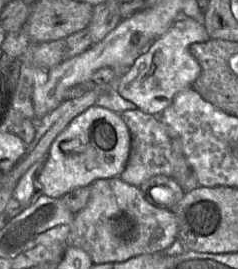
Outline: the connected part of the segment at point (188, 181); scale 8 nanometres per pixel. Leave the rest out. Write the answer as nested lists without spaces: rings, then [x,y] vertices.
[[[139,109],[124,111],[119,115],[127,125],[131,137],[129,157],[119,176],[122,181],[139,188],[149,178],[165,175],[173,178],[185,193],[199,186],[181,150],[180,143],[171,140],[167,127],[160,121],[159,117],[146,114]]]

